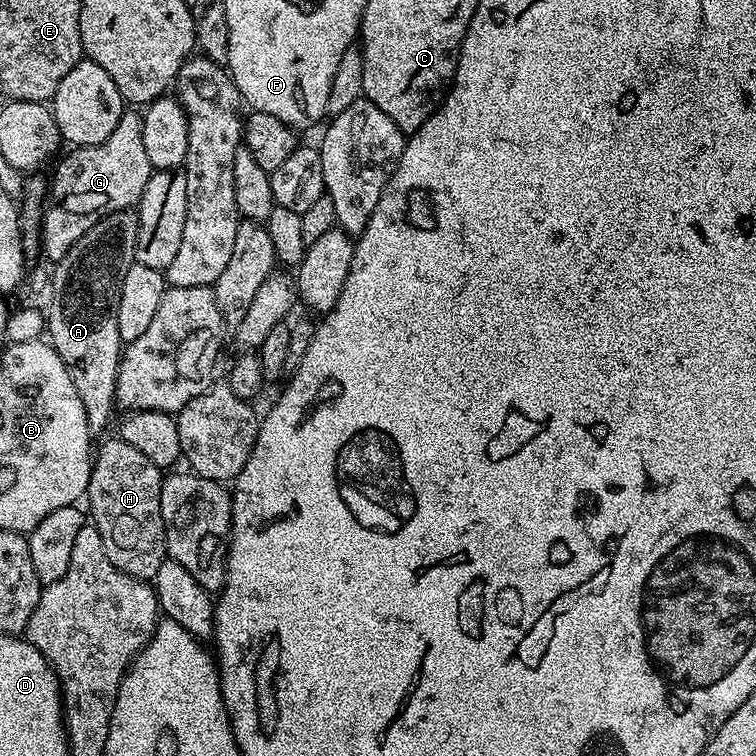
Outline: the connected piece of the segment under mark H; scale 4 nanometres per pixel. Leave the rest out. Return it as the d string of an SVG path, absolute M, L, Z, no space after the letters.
M113 438L95 449L86 493L86 501L92 507L90 520L98 534L102 534L106 558L110 558L118 570L149 582L155 581L158 566L162 566L168 556L160 505L161 479L161 468L154 466L146 454L134 450L125 440Z

